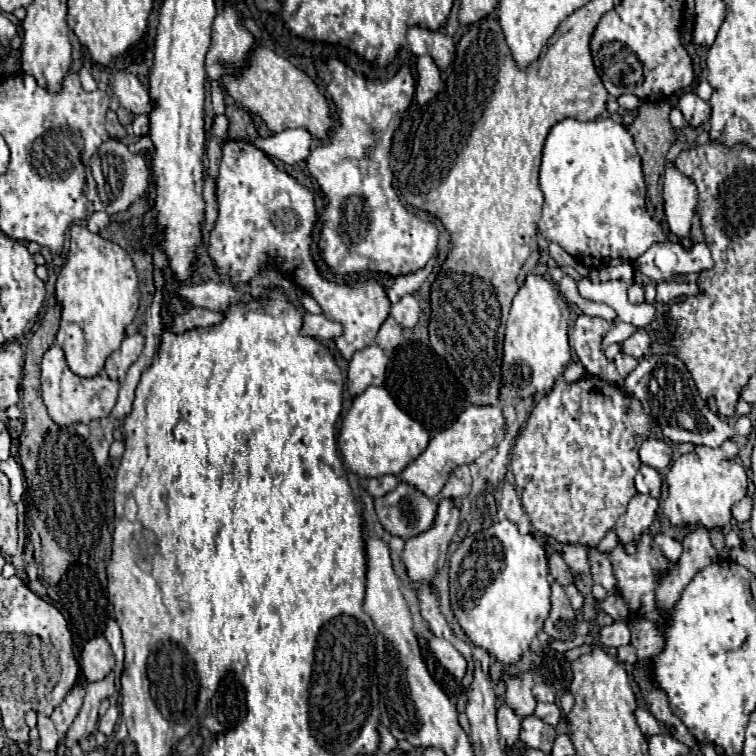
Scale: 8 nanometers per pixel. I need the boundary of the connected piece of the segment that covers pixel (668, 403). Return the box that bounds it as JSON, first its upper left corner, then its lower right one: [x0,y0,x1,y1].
[624,354,752,448]

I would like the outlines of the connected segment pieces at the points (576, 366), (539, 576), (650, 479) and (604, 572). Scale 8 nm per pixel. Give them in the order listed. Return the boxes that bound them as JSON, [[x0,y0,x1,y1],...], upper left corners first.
[[564,360,584,382],[450,520,550,664],[640,464,662,498],[590,550,618,594]]

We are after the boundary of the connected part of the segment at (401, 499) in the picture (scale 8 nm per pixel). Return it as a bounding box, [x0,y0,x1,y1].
[374,480,438,540]

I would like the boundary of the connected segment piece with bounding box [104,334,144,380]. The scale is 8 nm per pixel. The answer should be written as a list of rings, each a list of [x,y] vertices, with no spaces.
[[[134,334],[134,336],[126,336],[120,344],[118,350],[114,350],[108,360],[106,360],[106,374],[114,380],[124,380],[128,368],[138,360],[138,356],[144,350],[144,336],[142,334]]]

